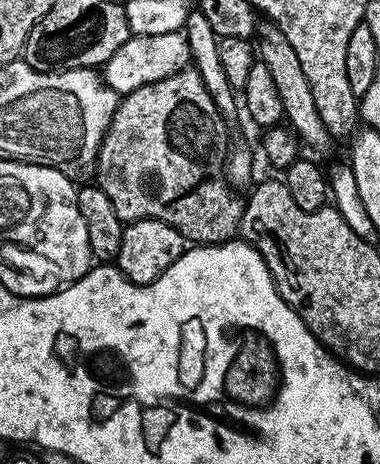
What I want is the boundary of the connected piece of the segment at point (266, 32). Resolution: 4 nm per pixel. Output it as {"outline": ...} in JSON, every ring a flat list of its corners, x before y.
{"outline":[[263,20,257,26,257,58,269,68,273,81,277,84,277,93,281,95,281,108,286,125,290,126,298,136,300,143,317,153,323,154,333,145,331,133,321,122,317,112,317,104,313,104,313,91,309,88,309,80,305,80,305,72,301,68,301,60,297,60,297,52,293,52,293,44,285,37,285,32,277,28,270,20]]}

